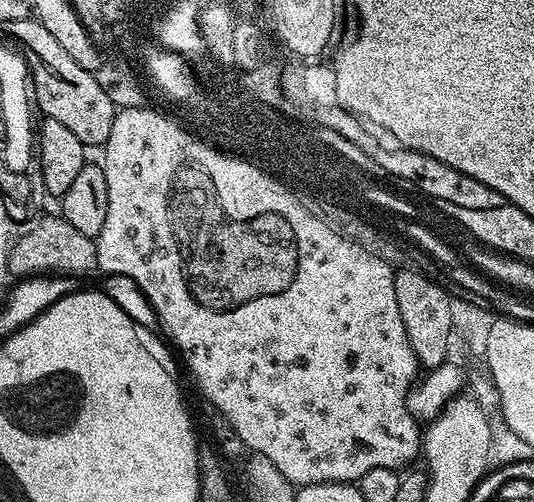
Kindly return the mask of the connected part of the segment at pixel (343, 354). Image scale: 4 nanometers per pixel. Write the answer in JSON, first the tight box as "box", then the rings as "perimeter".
{"box":[94,106,421,484],"perimeter":[[[151,106],[120,108],[115,113],[113,130],[109,130],[109,138],[102,149],[101,167],[107,187],[107,209],[99,235],[94,237],[98,271],[128,276],[147,295],[152,310],[159,315],[164,330],[171,335],[170,343],[175,348],[179,347],[178,355],[181,360],[183,355],[204,398],[230,424],[247,450],[265,454],[265,458],[269,458],[269,462],[273,462],[273,466],[277,466],[291,484],[350,484],[369,474],[369,470],[406,469],[406,464],[421,452],[421,424],[419,428],[414,414],[407,409],[407,395],[411,392],[415,375],[421,372],[421,365],[413,352],[409,334],[405,334],[401,310],[397,310],[396,269],[354,240],[333,234],[324,223],[313,218],[294,191],[272,183],[247,164],[215,155],[210,148],[197,144],[174,125],[168,124],[169,118],[163,120],[162,114]]]}

